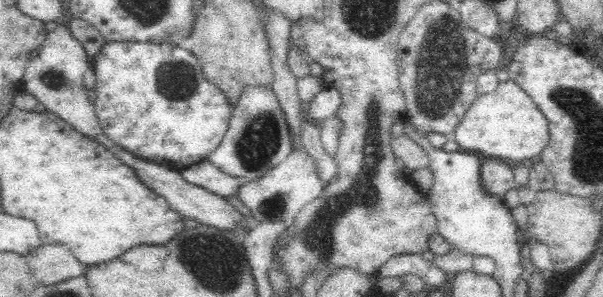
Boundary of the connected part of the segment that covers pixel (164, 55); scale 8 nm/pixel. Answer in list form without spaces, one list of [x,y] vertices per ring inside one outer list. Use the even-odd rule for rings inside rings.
[[[153,41],[105,42],[90,65],[96,78],[96,117],[116,146],[136,157],[182,169],[206,159],[222,143],[233,106],[205,78],[191,51]]]

